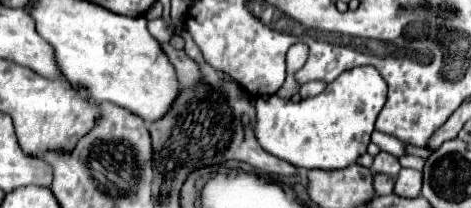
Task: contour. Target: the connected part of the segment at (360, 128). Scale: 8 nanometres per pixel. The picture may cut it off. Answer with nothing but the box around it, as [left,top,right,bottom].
[255,66,387,170]

